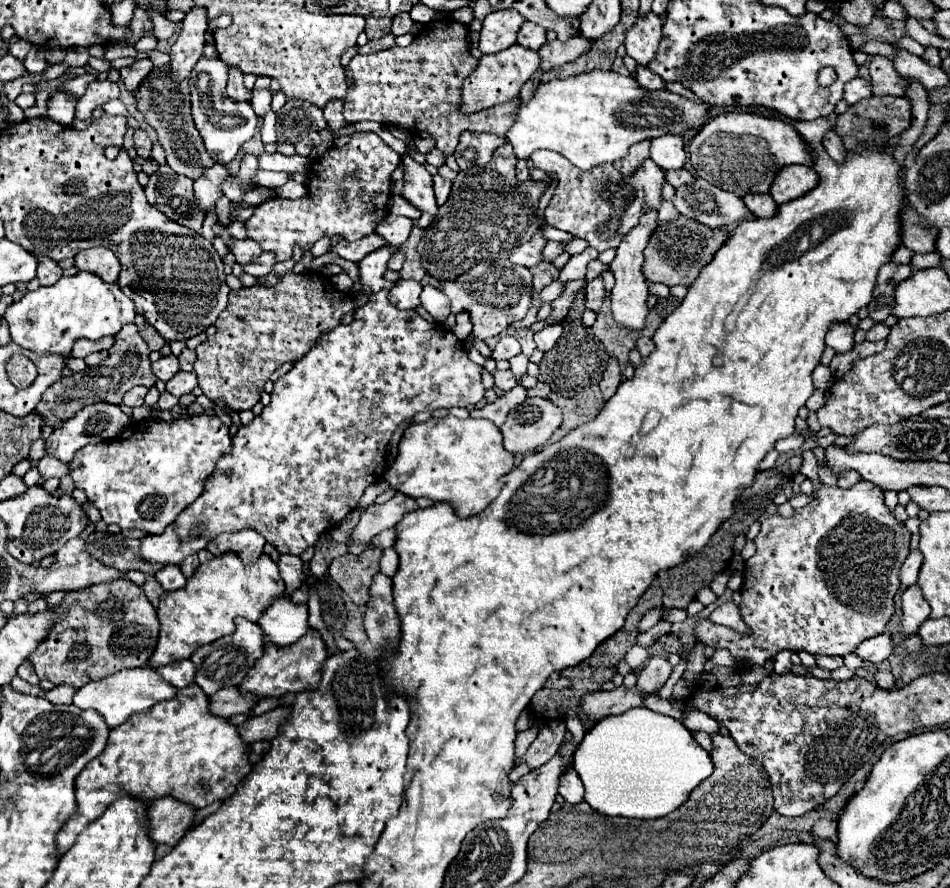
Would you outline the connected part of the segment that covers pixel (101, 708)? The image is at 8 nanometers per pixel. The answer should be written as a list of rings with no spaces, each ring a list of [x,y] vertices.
[[[134,668],[134,670],[124,670],[124,672],[116,672],[112,676],[106,676],[104,680],[96,680],[96,682],[88,682],[84,684],[84,688],[78,688],[74,694],[74,704],[78,708],[92,708],[96,712],[100,712],[110,728],[116,728],[118,724],[122,724],[124,720],[128,720],[128,716],[132,716],[134,712],[144,712],[148,708],[152,708],[152,704],[160,702],[160,700],[170,700],[176,696],[176,688],[168,682],[164,682],[158,672],[154,668]]]

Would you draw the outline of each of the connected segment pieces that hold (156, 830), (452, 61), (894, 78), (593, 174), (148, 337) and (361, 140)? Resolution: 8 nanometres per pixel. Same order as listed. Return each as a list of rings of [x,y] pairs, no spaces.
[[[164,796],[164,800],[154,800],[148,806],[150,838],[154,840],[154,844],[176,846],[184,832],[192,828],[194,816],[196,808],[188,808],[188,804],[172,800],[172,796]]]
[[[436,20],[422,28],[414,42],[406,48],[394,46],[368,56],[354,56],[346,66],[346,76],[354,78],[354,88],[344,96],[346,122],[374,120],[380,124],[396,124],[408,128],[410,134],[428,132],[444,156],[454,154],[462,132],[492,132],[506,136],[518,112],[518,98],[508,104],[464,114],[460,112],[462,84],[476,70],[478,58],[470,54],[468,28],[454,20]]]
[[[874,56],[870,60],[870,78],[872,78],[872,94],[874,96],[904,96],[908,82],[894,72],[894,66],[890,60],[882,56]]]
[[[538,150],[530,156],[530,160],[536,168],[556,176],[554,196],[544,210],[546,222],[558,230],[588,240],[598,252],[616,248],[626,232],[638,224],[640,216],[648,212],[648,208],[660,208],[664,172],[650,158],[644,160],[644,164],[632,176],[622,176],[612,168],[612,164],[600,164],[588,172],[582,172],[564,156],[550,150]]]
[[[136,316],[136,320],[134,320],[134,324],[136,324],[136,328],[138,328],[138,332],[140,332],[140,336],[146,340],[146,344],[150,346],[150,350],[160,350],[164,344],[166,344],[166,340],[142,318],[142,316]]]
[[[356,132],[350,136],[350,142],[342,148],[330,148],[328,156],[320,162],[312,162],[310,178],[308,178],[308,196],[300,200],[284,200],[270,198],[256,206],[254,214],[246,220],[246,230],[252,240],[256,240],[262,250],[270,250],[276,254],[278,262],[292,258],[294,244],[302,248],[312,246],[322,236],[340,234],[346,240],[358,240],[360,236],[372,234],[374,226],[388,214],[388,198],[390,198],[390,176],[400,164],[400,154],[396,154],[376,132]]]

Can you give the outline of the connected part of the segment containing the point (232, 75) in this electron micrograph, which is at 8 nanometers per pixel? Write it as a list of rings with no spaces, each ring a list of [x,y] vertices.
[[[230,68],[230,72],[228,72],[228,88],[226,88],[226,92],[228,92],[228,96],[232,100],[250,100],[250,92],[244,88],[242,76],[244,74],[238,68]]]

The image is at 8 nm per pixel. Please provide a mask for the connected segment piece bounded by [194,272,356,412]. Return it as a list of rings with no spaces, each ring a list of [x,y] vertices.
[[[320,272],[286,274],[272,288],[256,284],[250,288],[230,292],[230,304],[220,312],[214,324],[216,334],[196,348],[198,360],[194,364],[194,372],[198,374],[198,386],[202,388],[204,396],[208,396],[214,402],[222,400],[230,410],[250,410],[256,402],[260,402],[264,384],[270,380],[270,374],[274,370],[278,370],[286,362],[298,362],[316,344],[322,332],[336,328],[342,322],[342,316],[354,312],[354,308],[354,298],[350,294],[338,292],[332,280]]]

